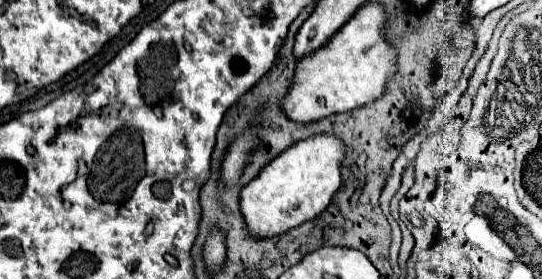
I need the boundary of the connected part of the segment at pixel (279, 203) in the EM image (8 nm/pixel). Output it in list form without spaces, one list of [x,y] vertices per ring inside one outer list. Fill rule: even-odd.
[[[318,134],[294,144],[292,148],[276,156],[272,162],[268,162],[264,170],[260,170],[260,174],[240,190],[240,214],[244,214],[248,234],[252,238],[272,238],[322,214],[342,184],[340,176],[342,160],[344,160],[344,142],[332,134]]]

